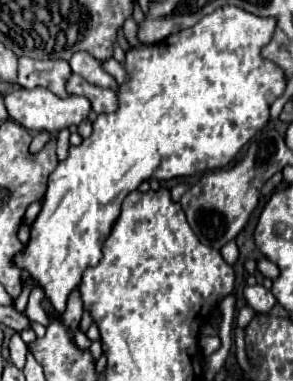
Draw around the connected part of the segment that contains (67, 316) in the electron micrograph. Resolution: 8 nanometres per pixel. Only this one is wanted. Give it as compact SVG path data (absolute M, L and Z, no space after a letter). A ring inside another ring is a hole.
M75 290L69 300L67 300L67 310L65 314L61 316L63 324L69 328L69 330L77 330L79 328L79 322L81 322L81 316L83 316L83 302L79 298L79 290Z

